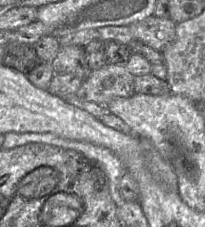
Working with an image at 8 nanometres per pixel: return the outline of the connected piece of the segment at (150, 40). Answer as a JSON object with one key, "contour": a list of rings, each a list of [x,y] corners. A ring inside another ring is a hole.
{"contour":[[[149,16],[129,25],[136,41],[162,52],[176,36],[176,23],[168,18]]]}

